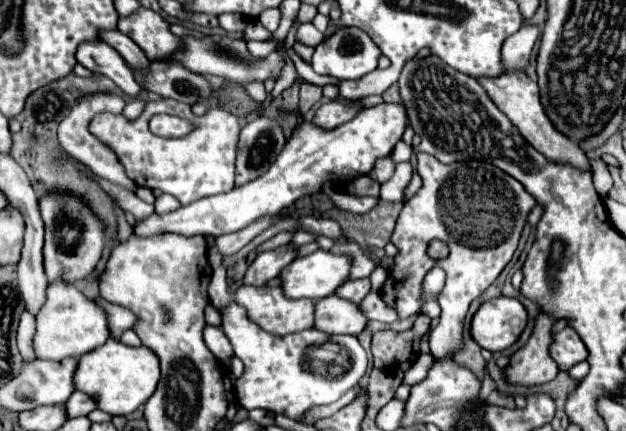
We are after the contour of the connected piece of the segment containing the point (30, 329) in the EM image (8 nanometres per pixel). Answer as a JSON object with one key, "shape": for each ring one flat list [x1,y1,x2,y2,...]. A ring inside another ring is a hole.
{"shape":[[24,311,22,319,20,319,20,325,18,325,18,349,22,353,22,359,24,361,34,361,34,349,32,349,32,337,36,333,36,325,34,325,34,319,30,317,30,313]]}

